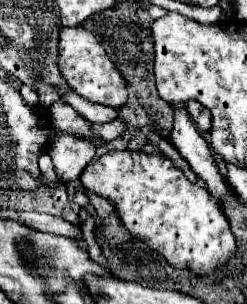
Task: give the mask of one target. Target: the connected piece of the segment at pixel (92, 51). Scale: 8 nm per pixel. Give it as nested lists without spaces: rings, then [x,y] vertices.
[[[82,26],[78,28],[64,28],[60,34],[60,44],[58,44],[58,66],[66,82],[74,88],[76,94],[86,98],[88,102],[104,104],[110,108],[118,108],[126,104],[126,80],[122,74],[116,70],[112,60],[108,58],[106,50],[102,44],[96,40],[96,36]]]

